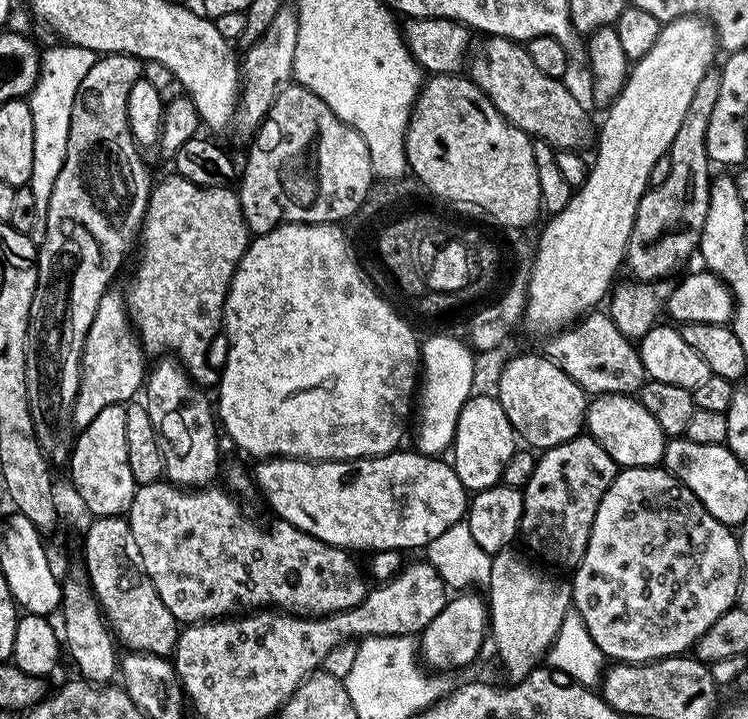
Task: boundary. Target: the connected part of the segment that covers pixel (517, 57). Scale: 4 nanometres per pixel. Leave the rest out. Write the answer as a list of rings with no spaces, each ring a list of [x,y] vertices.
[[[489,36],[475,45],[470,56],[470,79],[490,98],[490,102],[528,136],[544,140],[557,150],[580,150],[588,140],[592,124],[580,100],[567,88],[564,80],[555,80],[542,74],[530,59],[523,43],[501,36]]]

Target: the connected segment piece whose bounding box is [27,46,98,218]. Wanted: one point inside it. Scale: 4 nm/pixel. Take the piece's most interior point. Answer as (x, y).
(51, 100)

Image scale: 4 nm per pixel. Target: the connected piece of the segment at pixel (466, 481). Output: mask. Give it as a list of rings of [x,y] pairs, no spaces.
[[[492,394],[469,396],[458,414],[456,433],[450,449],[450,463],[462,486],[468,489],[469,493],[475,494],[501,483],[506,462],[510,462],[517,450],[516,431],[510,426],[510,418],[506,418],[506,410],[502,410],[499,399]]]

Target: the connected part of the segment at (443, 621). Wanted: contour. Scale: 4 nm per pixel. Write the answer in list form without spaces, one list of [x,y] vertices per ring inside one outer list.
[[[472,590],[456,594],[448,605],[426,626],[418,636],[418,655],[429,669],[440,674],[451,673],[451,668],[464,668],[476,660],[484,638],[489,635],[489,610],[483,595],[475,596]]]

